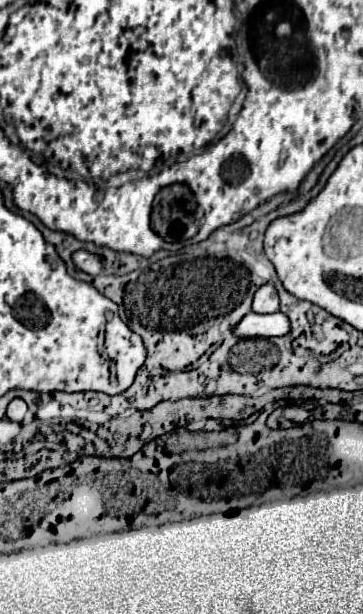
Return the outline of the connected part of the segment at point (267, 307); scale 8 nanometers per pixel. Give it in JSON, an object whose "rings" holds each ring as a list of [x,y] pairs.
{"rings":[[[263,284],[253,298],[253,312],[273,314],[279,310],[279,296],[273,284]]]}

